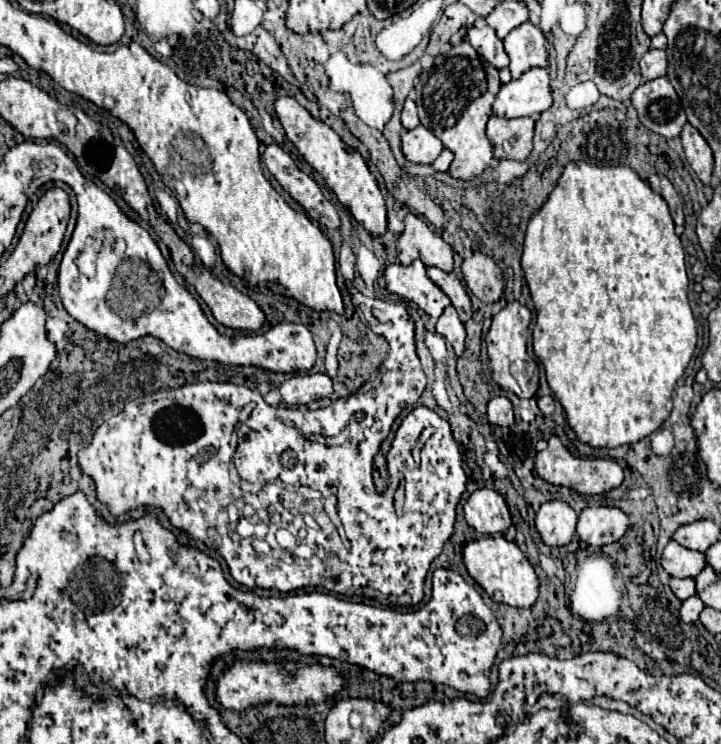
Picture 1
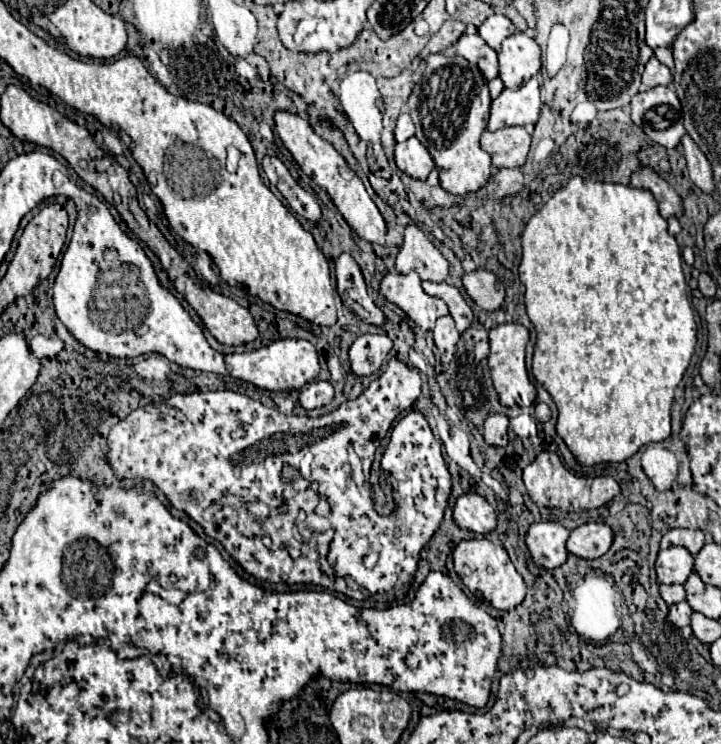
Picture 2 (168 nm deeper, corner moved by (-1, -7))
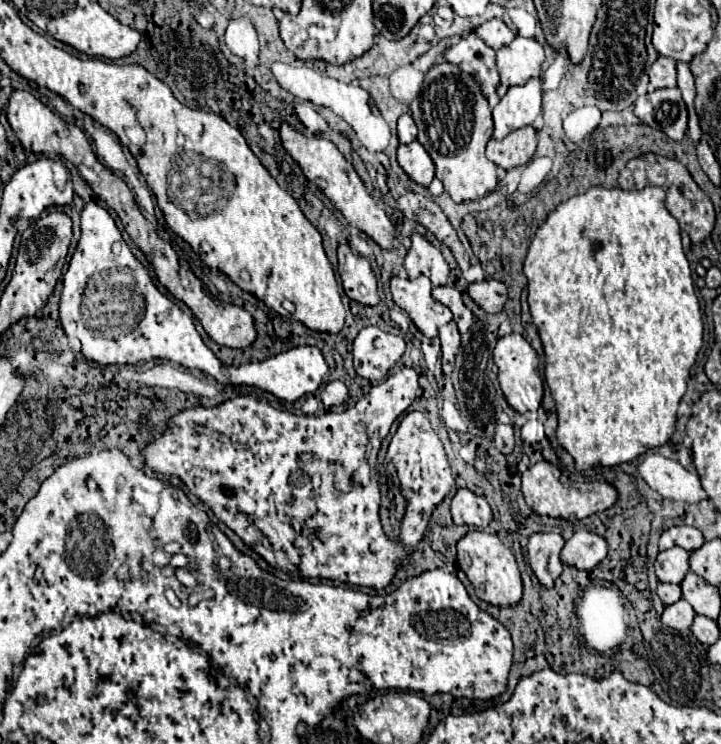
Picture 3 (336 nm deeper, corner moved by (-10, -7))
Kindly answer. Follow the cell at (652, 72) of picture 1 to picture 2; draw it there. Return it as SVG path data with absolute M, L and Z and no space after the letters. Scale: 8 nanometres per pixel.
M654 56L646 62L646 70L642 74L642 88L648 90L648 88L656 88L656 86L668 86L672 82L672 74L670 70L660 64Z

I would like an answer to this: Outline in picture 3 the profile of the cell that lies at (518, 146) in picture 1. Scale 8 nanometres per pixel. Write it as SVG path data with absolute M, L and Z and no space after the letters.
M523 126L503 140L491 138L487 144L487 158L505 170L511 170L515 166L525 166L533 158L535 146L537 130L533 126Z

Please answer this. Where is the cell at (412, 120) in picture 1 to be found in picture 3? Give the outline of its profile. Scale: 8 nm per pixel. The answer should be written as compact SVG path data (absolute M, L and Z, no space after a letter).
M403 114L399 118L399 124L397 124L397 136L399 136L399 142L401 144L409 144L417 138L417 126L411 118L411 114Z

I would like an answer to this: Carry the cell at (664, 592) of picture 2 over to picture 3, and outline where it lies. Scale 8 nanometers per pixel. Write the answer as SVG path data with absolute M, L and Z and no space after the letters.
M659 584L659 586L657 586L657 594L659 594L659 598L663 600L665 606L675 604L675 602L683 596L679 584Z

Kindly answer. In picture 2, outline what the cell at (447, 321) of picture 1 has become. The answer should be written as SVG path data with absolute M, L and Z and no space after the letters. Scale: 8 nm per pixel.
M450 316L438 318L432 334L434 334L434 344L436 344L436 348L440 350L440 362L442 362L442 366L448 366L450 358L454 356L456 342L458 342L458 338L460 338L460 332L456 330L454 320L452 320Z

